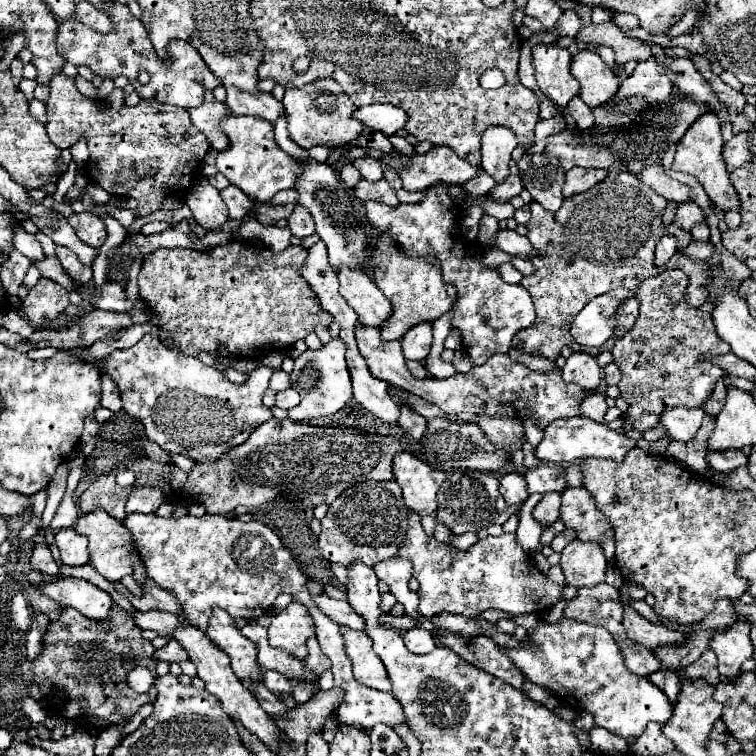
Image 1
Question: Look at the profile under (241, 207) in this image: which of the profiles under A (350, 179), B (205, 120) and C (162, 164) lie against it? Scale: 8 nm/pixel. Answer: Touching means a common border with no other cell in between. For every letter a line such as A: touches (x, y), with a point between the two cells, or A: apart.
A: apart
B: apart
C: apart

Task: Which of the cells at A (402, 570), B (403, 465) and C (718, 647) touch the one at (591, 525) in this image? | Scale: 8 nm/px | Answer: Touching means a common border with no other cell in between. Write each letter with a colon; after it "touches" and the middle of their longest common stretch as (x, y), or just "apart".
A: apart
B: apart
C: apart

